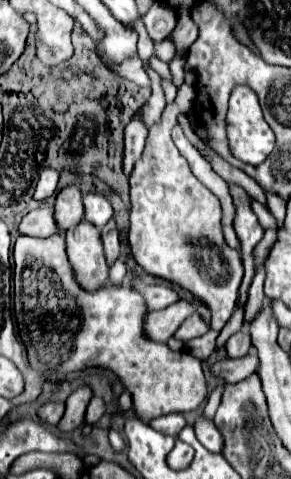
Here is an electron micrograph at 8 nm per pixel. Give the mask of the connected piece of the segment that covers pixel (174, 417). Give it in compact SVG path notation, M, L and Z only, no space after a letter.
M172 413L172 415L162 415L162 417L156 417L152 419L148 425L152 425L156 431L160 433L168 433L168 435L178 435L184 425L186 425L186 419L184 415L180 413Z

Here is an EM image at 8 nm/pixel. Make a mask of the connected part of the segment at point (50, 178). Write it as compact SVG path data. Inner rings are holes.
M44 169L40 173L40 179L38 179L38 185L34 191L34 199L44 201L44 199L52 197L56 191L56 185L58 185L58 171L56 169Z

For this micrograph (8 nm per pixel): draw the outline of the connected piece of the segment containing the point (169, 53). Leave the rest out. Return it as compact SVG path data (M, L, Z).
M166 39L164 43L160 45L154 45L154 55L164 61L164 63L170 63L170 59L176 55L176 45L172 39Z

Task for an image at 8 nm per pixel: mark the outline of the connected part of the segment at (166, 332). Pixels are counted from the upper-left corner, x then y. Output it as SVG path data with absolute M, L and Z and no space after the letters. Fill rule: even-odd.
M180 299L178 303L168 305L166 309L150 311L146 325L144 325L144 331L152 341L164 343L176 333L176 329L184 323L184 319L190 317L194 311L196 311L196 307L190 301Z

